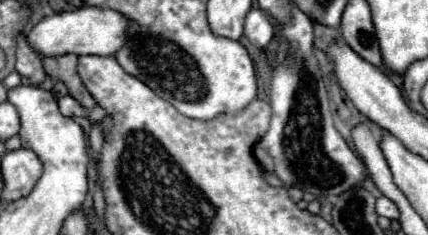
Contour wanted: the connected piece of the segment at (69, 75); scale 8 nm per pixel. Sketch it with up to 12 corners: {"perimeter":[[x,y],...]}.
{"perimeter":[[77,55],[41,57],[51,81],[61,81],[79,105],[97,103],[77,75]]}

